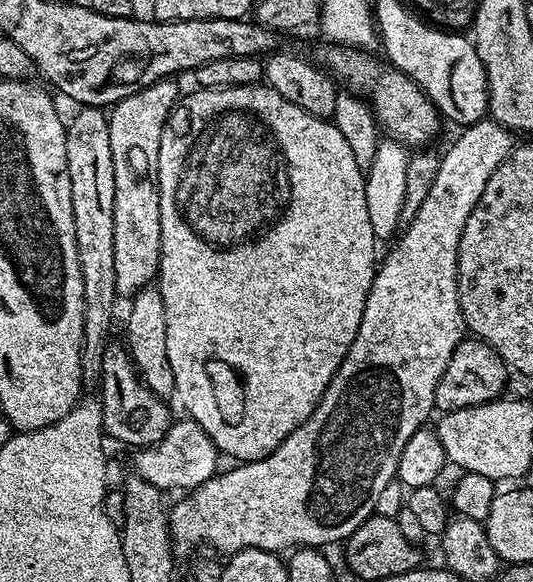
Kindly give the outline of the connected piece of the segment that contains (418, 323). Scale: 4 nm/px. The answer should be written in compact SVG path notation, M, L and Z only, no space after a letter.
M493 119L475 121L461 133L464 134L445 153L442 153L438 175L434 175L434 183L431 185L425 201L422 202L422 207L418 207L418 215L414 215L414 219L409 225L403 226L402 232L395 238L394 244L391 246L393 249L385 257L383 254L376 271L376 278L370 287L370 295L366 299L362 323L354 335L354 343L350 343L350 351L346 355L346 359L342 359L334 379L326 387L322 399L316 404L316 410L269 457L237 464L232 467L236 469L228 469L225 473L223 470L219 475L199 485L197 489L185 492L181 496L184 498L173 509L171 506L168 513L168 529L172 533L172 548L177 554L188 553L191 549L198 548L199 545L209 545L210 548L217 549L218 552L225 553L225 555L245 551L267 551L279 554L280 549L292 551L297 547L325 547L324 545L332 545L335 541L346 542L360 524L375 514L378 495L382 495L386 483L390 483L396 477L398 459L402 455L402 447L406 447L406 439L410 439L410 435L414 435L414 431L421 429L427 422L424 420L434 413L438 379L442 379L442 371L446 371L446 367L450 363L450 355L454 355L460 342L465 340L466 326L458 299L458 243L462 239L466 219L470 219L470 211L474 211L478 199L482 199L482 191L486 191L486 183L490 183L490 175L494 175L494 171L498 171L498 167L512 154L514 148L513 134Z

